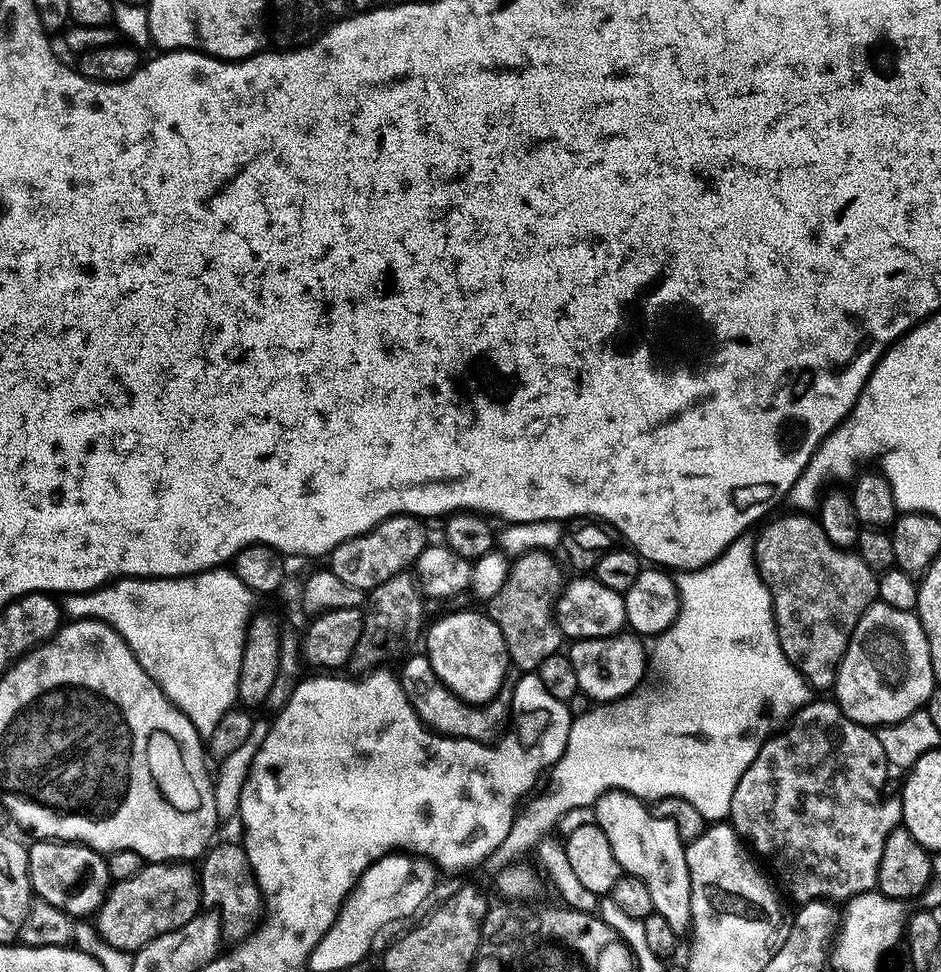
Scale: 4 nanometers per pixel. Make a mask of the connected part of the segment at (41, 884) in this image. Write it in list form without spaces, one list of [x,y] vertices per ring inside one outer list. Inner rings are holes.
[[[40,838],[35,843],[28,848],[28,877],[33,893],[39,899],[50,902],[50,906],[58,906],[58,910],[68,916],[91,917],[99,909],[110,887],[107,859],[79,842]]]

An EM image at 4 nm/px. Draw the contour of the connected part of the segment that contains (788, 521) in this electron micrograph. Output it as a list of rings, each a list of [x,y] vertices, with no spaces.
[[[800,510],[789,513],[789,516],[780,516],[777,520],[769,519],[759,529],[761,532],[754,536],[756,569],[772,595],[772,613],[782,654],[790,658],[792,665],[813,689],[832,690],[836,686],[836,675],[846,654],[846,646],[854,634],[854,626],[858,626],[858,618],[862,618],[868,607],[877,603],[878,576],[870,566],[866,566],[866,562],[862,562],[855,550],[839,548],[830,542],[815,515]]]

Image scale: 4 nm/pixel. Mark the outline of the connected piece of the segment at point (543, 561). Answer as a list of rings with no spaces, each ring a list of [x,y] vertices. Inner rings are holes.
[[[532,551],[515,557],[506,582],[502,582],[502,590],[498,590],[486,604],[486,615],[495,622],[498,630],[502,630],[509,661],[515,667],[517,664],[524,674],[535,673],[546,658],[561,651],[562,633],[556,624],[554,609],[564,590],[566,575],[560,569],[561,561],[552,556],[551,551]]]

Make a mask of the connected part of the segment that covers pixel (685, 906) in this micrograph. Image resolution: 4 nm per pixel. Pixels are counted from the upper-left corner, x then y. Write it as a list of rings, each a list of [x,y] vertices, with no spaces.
[[[607,792],[596,799],[596,823],[606,834],[614,858],[627,875],[646,882],[650,890],[653,913],[666,918],[667,925],[678,934],[693,927],[690,904],[690,870],[686,866],[685,841],[681,840],[674,822],[658,818],[651,807],[628,792]]]

